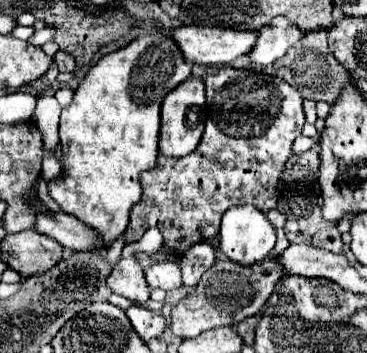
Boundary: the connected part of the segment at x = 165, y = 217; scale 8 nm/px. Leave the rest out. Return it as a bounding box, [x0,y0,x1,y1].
[123,68,305,256]

